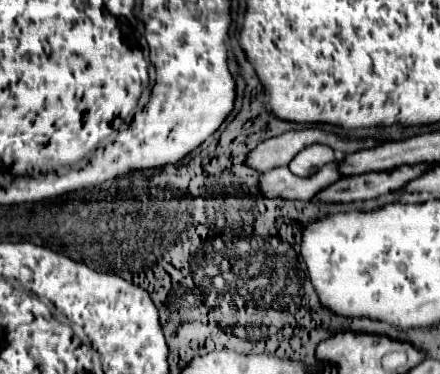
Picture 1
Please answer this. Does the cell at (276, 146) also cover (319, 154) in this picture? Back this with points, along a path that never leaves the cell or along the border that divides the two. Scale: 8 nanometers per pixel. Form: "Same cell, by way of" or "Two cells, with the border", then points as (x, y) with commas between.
Two cells, with the border (288, 166), (299, 151), (305, 150), (305, 147), (315, 143), (328, 145), (338, 154)

